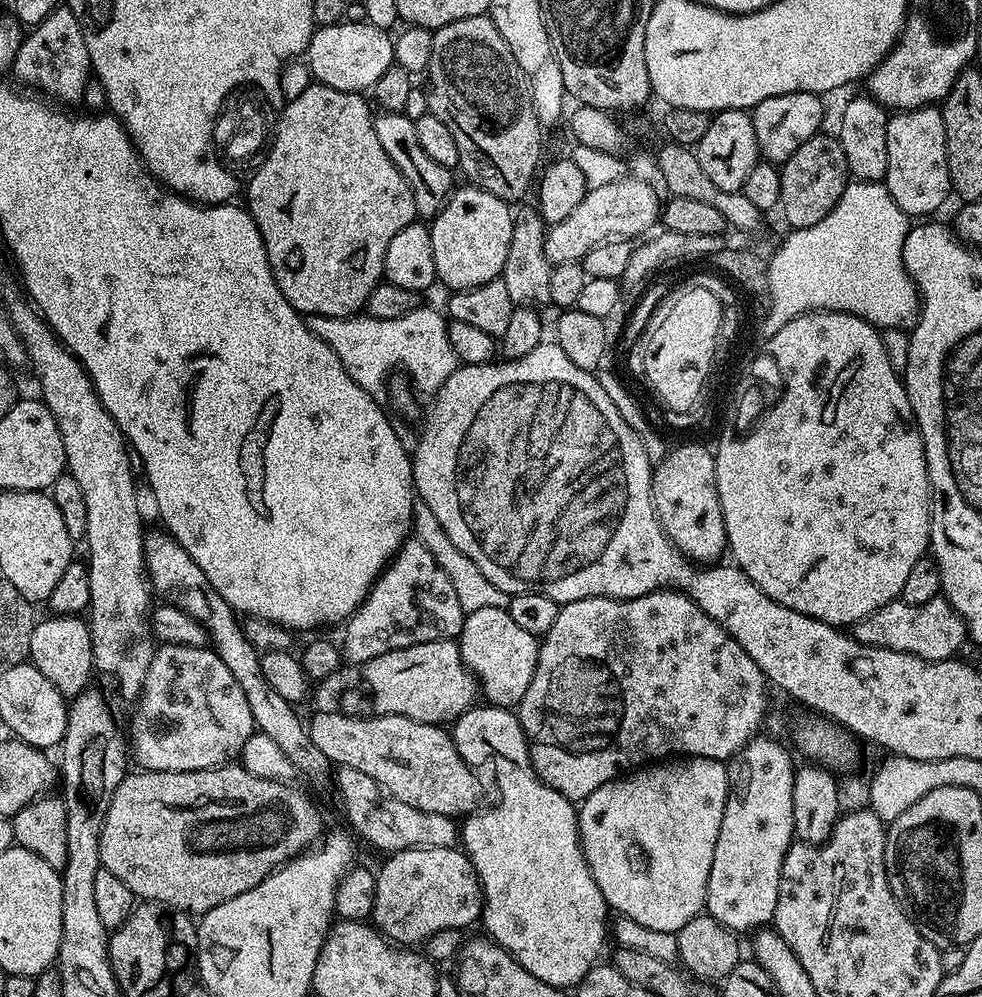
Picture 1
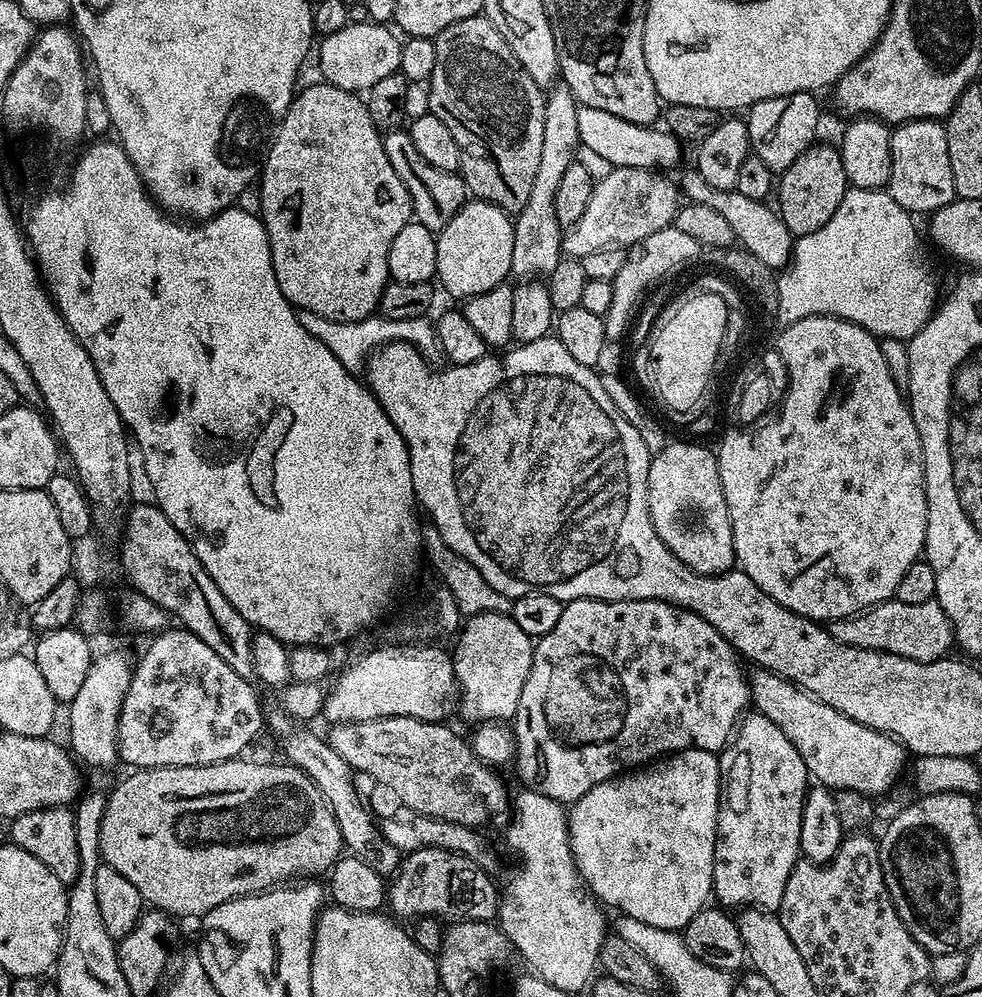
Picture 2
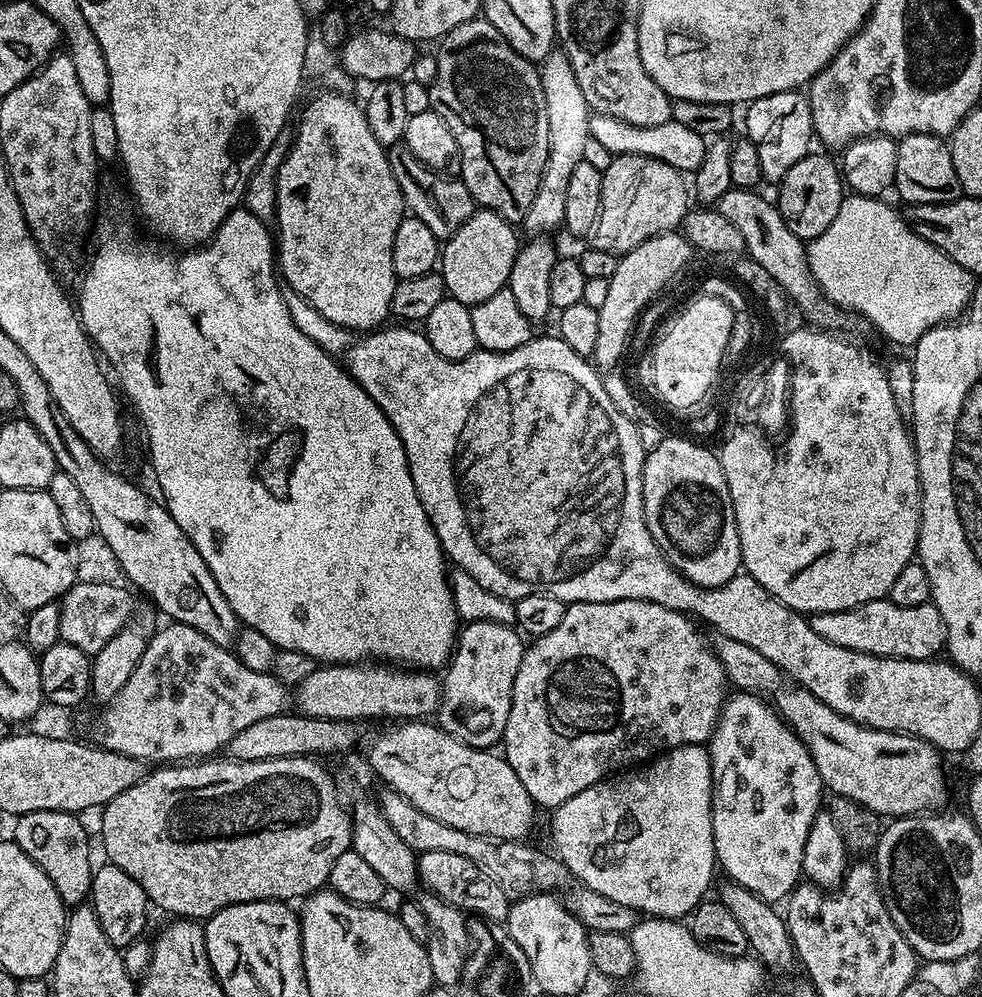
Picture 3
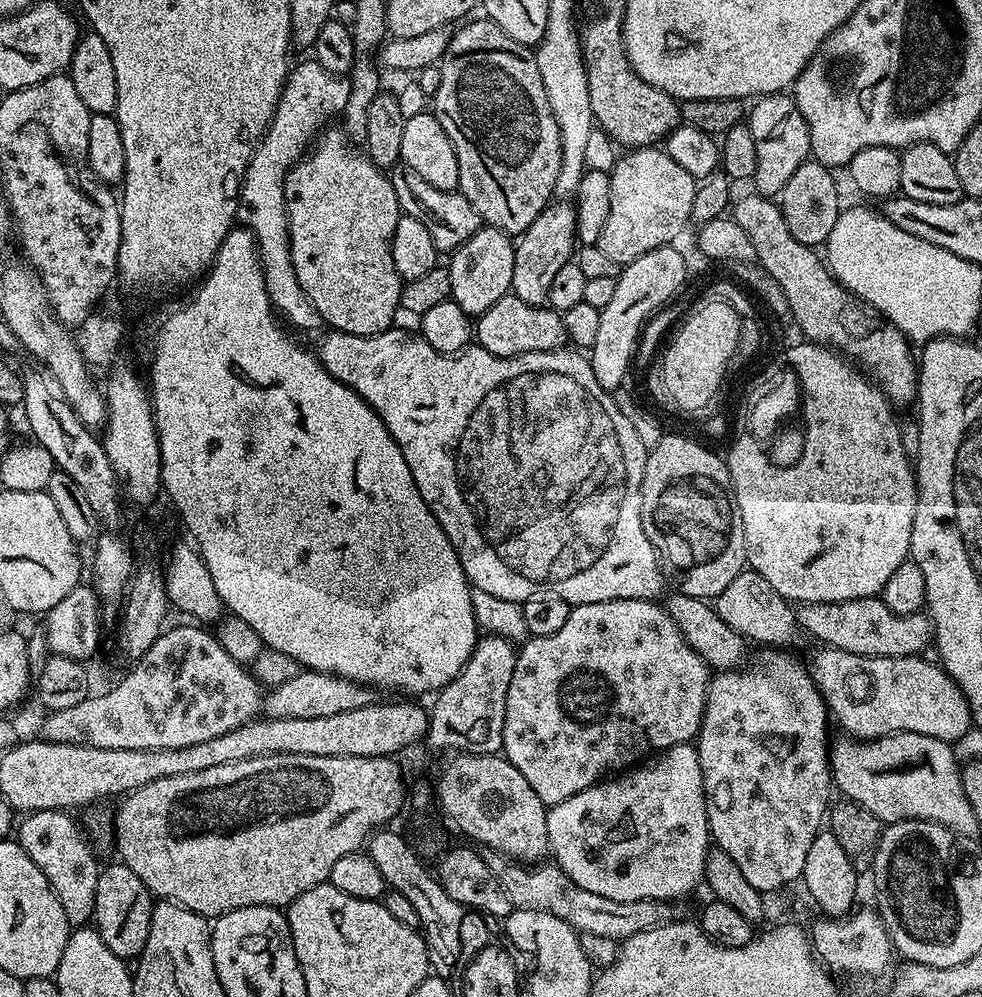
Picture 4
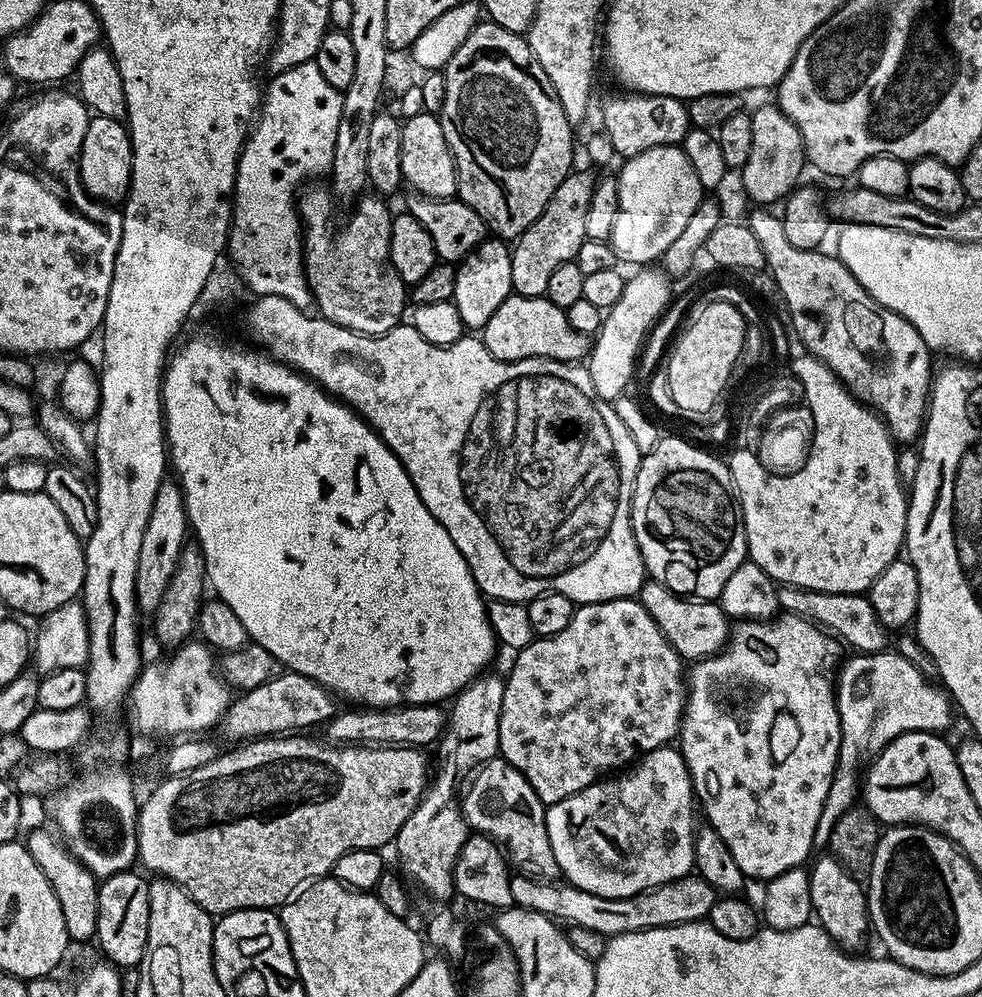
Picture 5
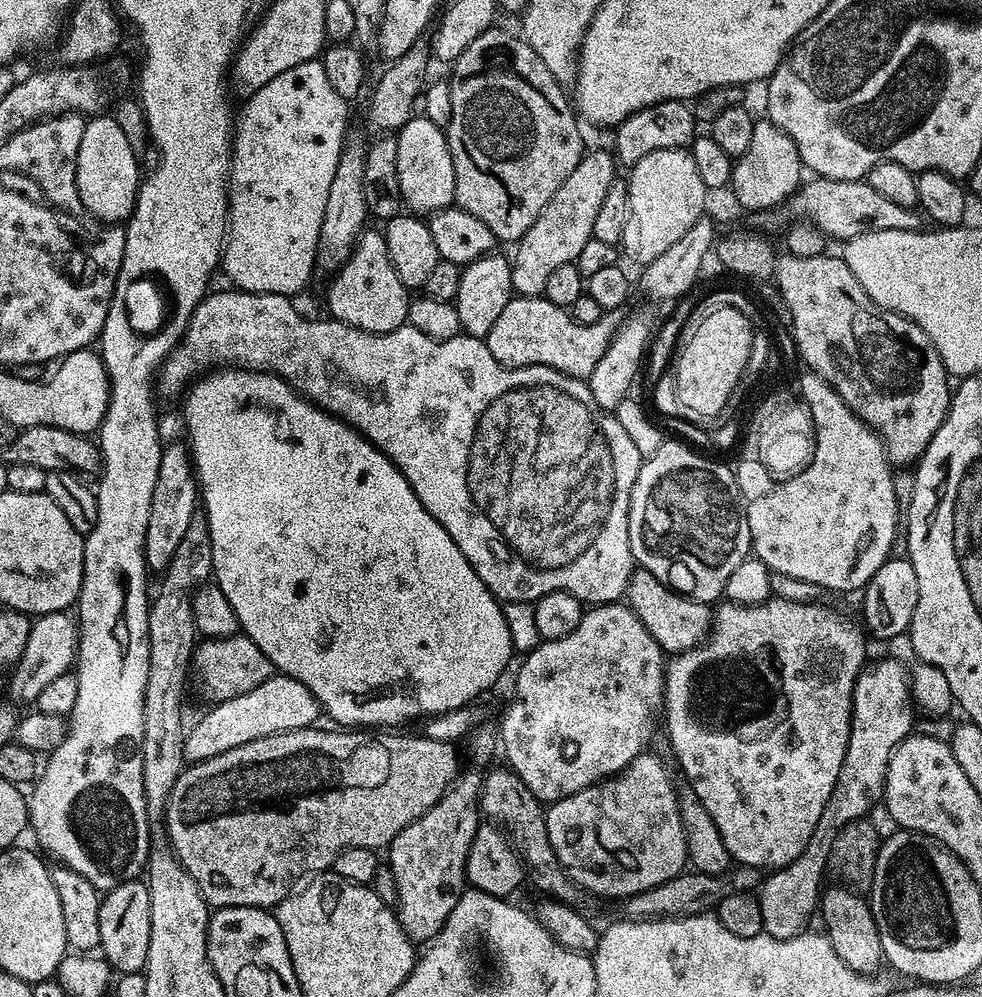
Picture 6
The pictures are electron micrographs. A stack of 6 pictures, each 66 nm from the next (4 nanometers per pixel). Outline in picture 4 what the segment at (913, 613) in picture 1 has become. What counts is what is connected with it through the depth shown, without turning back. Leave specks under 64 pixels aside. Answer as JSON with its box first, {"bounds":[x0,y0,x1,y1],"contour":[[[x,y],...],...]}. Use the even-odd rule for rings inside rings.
{"bounds":[794,596,934,658],"contour":[[[879,596],[870,598],[854,598],[846,602],[814,602],[813,604],[797,604],[794,608],[796,614],[796,626],[801,633],[809,632],[814,639],[820,640],[821,645],[838,650],[846,650],[846,654],[858,654],[859,656],[877,656],[878,658],[902,658],[903,656],[920,656],[923,648],[933,643],[934,629],[931,620],[923,611],[914,614],[894,614],[887,608]]]}

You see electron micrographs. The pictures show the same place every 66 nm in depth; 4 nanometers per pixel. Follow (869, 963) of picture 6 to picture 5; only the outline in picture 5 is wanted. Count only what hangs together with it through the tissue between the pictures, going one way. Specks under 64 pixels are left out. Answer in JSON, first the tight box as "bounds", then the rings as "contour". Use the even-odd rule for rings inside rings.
{"bounds":[810,854,869,950],"contour":[[[824,854],[821,860],[813,859],[810,864],[810,902],[815,919],[825,928],[828,937],[835,940],[844,950],[856,950],[864,940],[864,931],[869,931],[868,897],[866,888],[831,854]]]}

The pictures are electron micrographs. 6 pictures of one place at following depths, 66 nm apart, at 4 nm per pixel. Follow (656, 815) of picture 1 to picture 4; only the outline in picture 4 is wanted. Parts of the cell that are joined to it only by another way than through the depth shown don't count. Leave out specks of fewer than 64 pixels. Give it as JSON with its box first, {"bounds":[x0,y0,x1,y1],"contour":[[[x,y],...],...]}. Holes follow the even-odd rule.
{"bounds":[547,743,710,902],"contour":[[[691,743],[675,744],[665,748],[663,752],[653,755],[647,762],[641,763],[623,774],[616,774],[611,778],[601,779],[599,782],[591,784],[586,790],[566,798],[566,802],[558,802],[551,805],[547,809],[547,813],[549,828],[548,846],[555,863],[559,864],[561,870],[566,874],[570,874],[570,878],[574,878],[574,882],[578,882],[578,886],[583,886],[584,889],[591,890],[594,894],[602,894],[602,898],[614,898],[614,902],[634,902],[635,900],[671,900],[680,902],[688,898],[684,896],[690,895],[696,887],[701,887],[710,847],[708,803],[704,797],[702,762],[698,762],[698,754]]]}

